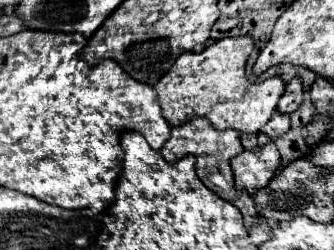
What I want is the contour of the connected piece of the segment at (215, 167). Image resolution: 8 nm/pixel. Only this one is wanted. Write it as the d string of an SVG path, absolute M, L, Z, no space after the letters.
M198 117L198 119L192 119L180 127L174 127L172 129L172 135L168 139L168 143L162 147L162 157L166 161L178 161L182 159L184 155L194 155L196 157L196 175L200 177L200 181L210 189L214 191L218 197L222 197L224 201L230 201L232 205L236 205L240 209L240 213L244 215L244 225L250 229L254 219L258 217L256 209L254 209L254 201L248 193L244 191L238 191L234 187L234 179L232 179L232 169L230 169L230 159L238 153L242 153L242 145L240 145L240 137L236 131L232 129L226 129L226 131L216 131L206 119Z

